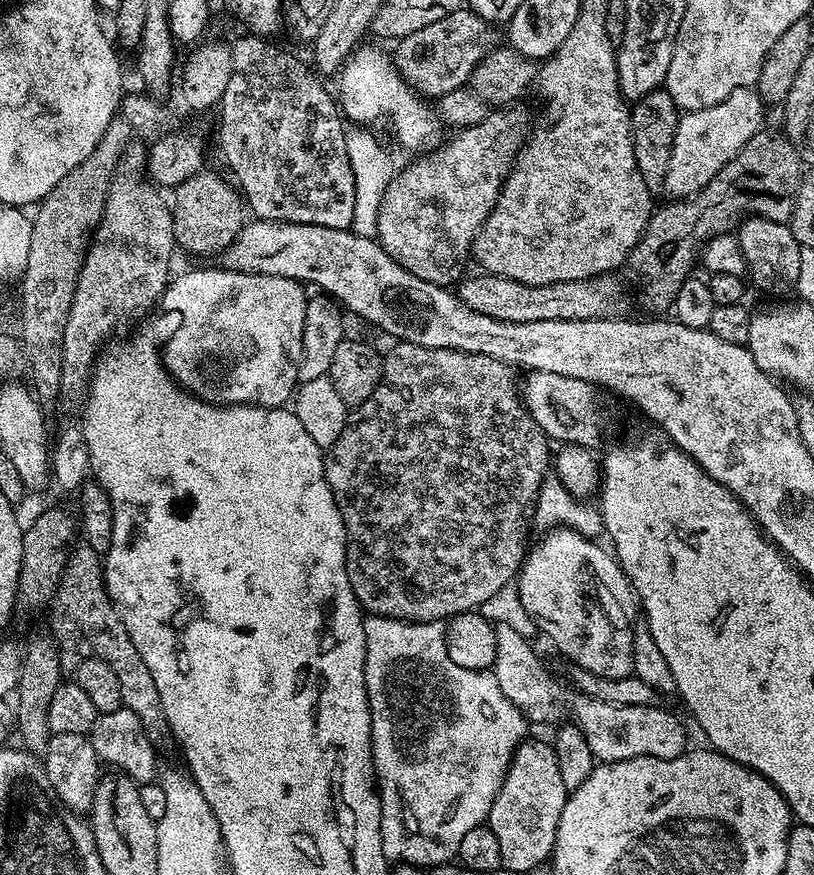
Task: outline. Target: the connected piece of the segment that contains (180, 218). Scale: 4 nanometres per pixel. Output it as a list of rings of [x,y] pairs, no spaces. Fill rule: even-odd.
[[[201,170],[175,188],[176,197],[171,197],[170,207],[174,238],[181,249],[184,247],[196,256],[208,256],[211,252],[223,253],[234,242],[246,223],[246,206],[241,193],[229,184],[223,184],[214,173]]]

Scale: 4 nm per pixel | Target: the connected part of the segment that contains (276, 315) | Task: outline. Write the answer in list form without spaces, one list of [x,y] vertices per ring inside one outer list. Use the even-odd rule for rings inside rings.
[[[223,266],[196,268],[193,272],[173,275],[162,297],[162,308],[177,312],[180,321],[172,337],[162,344],[162,359],[167,375],[183,391],[212,406],[259,406],[278,408],[293,399],[297,387],[296,364],[302,348],[302,322],[310,296],[299,280],[281,276],[263,276],[230,272]]]

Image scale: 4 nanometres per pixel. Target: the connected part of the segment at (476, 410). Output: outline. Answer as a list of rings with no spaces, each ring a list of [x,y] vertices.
[[[407,342],[393,345],[389,352],[383,353],[384,369],[374,394],[351,409],[342,434],[338,434],[338,442],[327,449],[324,456],[324,483],[332,491],[332,502],[340,511],[342,534],[346,538],[348,586],[356,596],[357,605],[365,613],[374,616],[413,620],[415,624],[447,621],[463,612],[478,610],[498,590],[517,579],[529,547],[528,528],[533,527],[539,488],[550,472],[550,441],[524,407],[518,391],[518,376],[516,380],[518,372],[511,364],[486,354],[470,354],[453,348],[431,348]]]

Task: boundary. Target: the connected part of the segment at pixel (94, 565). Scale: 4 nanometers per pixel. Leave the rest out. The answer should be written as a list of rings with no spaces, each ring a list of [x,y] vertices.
[[[80,546],[69,555],[56,595],[50,601],[51,608],[50,631],[60,647],[61,669],[75,670],[84,659],[100,659],[118,676],[123,707],[134,710],[134,714],[142,718],[142,726],[146,726],[149,736],[159,738],[163,732],[165,735],[166,721],[158,698],[158,686],[154,686],[154,678],[146,662],[142,662],[142,654],[134,650],[130,634],[126,634],[126,626],[104,585],[101,557],[93,548]]]

